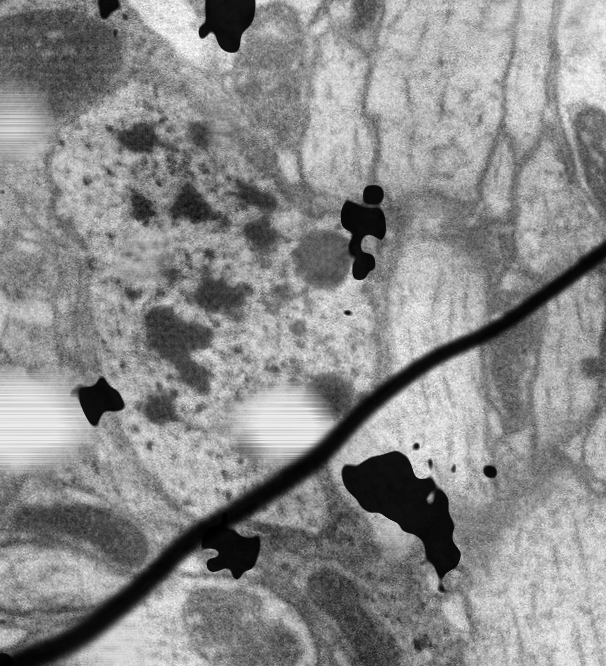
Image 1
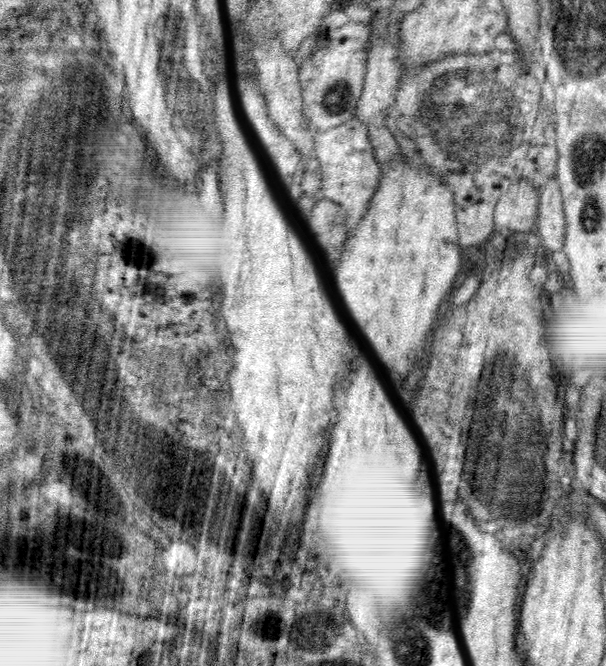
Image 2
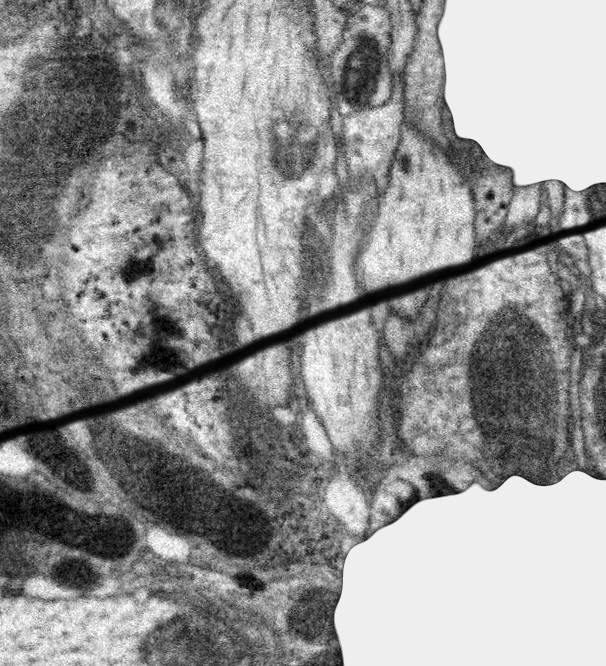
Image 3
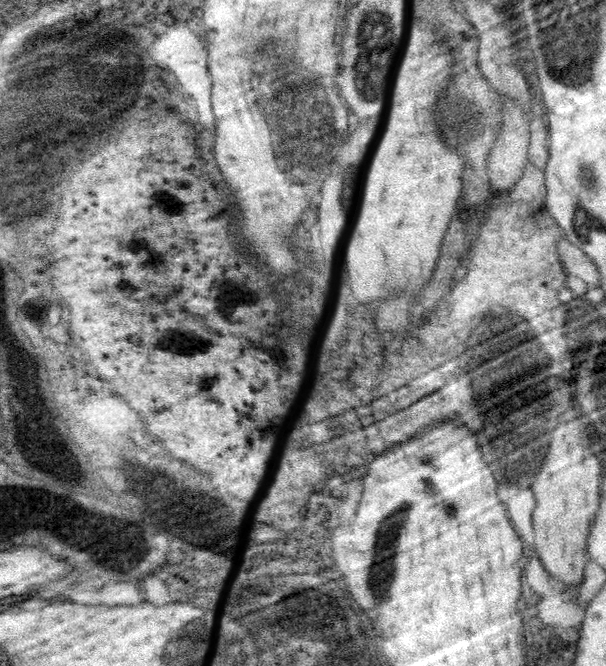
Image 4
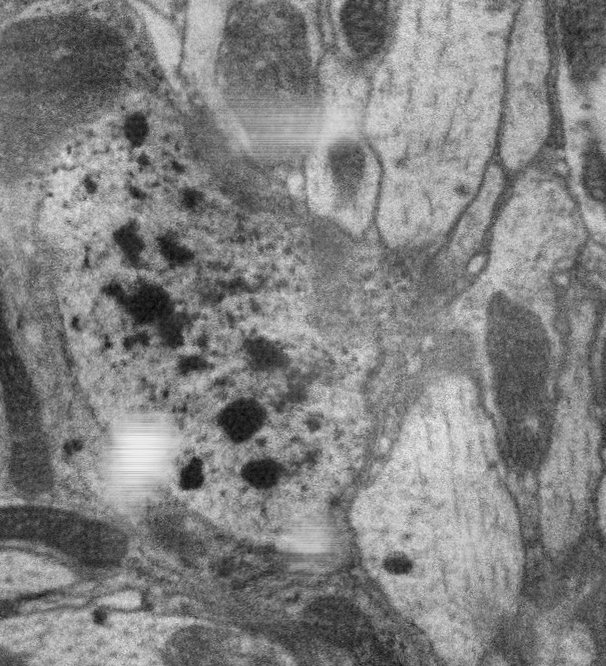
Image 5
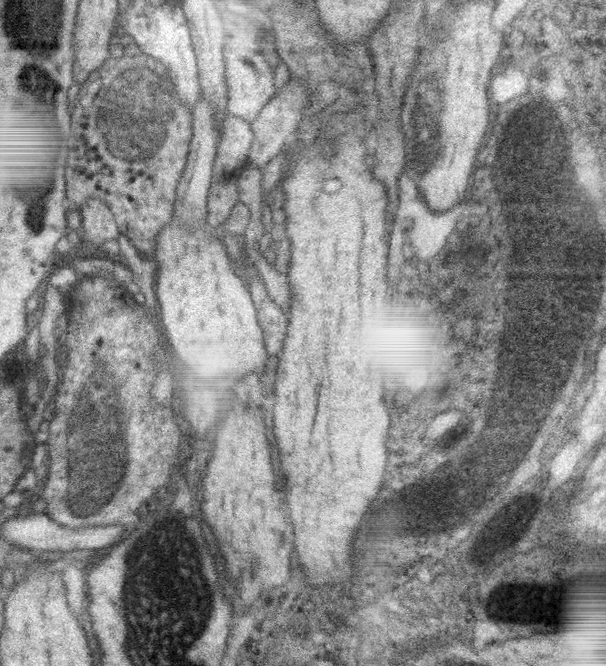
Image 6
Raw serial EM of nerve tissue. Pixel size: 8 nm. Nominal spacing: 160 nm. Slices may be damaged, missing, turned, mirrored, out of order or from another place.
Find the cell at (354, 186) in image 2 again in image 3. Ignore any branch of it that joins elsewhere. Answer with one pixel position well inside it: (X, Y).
(370, 140)

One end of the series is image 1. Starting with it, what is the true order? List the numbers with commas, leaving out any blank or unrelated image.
1, 5, 4, 3, 2, 6

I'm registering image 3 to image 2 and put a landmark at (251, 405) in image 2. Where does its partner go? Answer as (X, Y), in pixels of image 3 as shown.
(232, 403)

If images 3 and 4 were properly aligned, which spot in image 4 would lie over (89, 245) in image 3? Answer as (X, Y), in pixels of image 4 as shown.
(99, 240)

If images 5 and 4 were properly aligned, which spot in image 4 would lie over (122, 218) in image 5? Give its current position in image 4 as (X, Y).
(135, 224)

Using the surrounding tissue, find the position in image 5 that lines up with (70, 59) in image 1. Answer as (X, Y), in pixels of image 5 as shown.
(75, 62)

